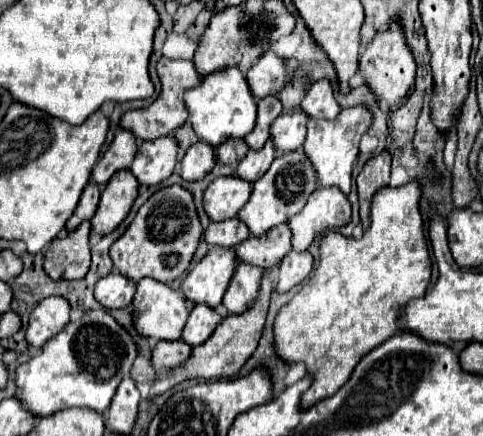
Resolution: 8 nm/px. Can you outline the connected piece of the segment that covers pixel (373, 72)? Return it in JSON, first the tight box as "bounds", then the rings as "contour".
{"bounds":[360,25,416,111],"contour":[[[394,25],[394,29],[388,29],[386,33],[376,33],[376,37],[368,45],[362,47],[360,73],[364,75],[370,89],[380,99],[384,99],[392,111],[398,109],[400,105],[404,105],[406,95],[410,93],[410,89],[414,85],[416,61],[414,61],[414,55],[410,55],[410,45],[406,45],[406,41],[402,41],[402,29],[398,29],[398,25]]]}

